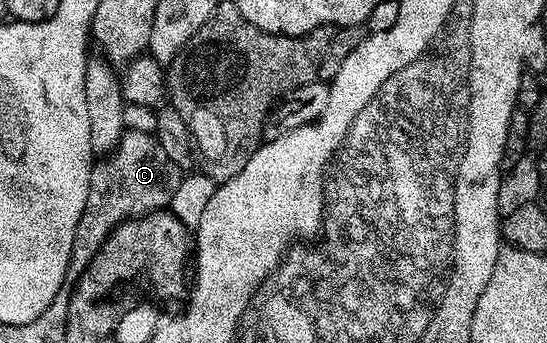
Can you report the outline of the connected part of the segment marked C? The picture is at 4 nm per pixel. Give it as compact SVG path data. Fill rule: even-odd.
M125 130L120 144L107 158L93 166L86 209L82 213L82 221L78 221L78 233L74 233L68 279L79 279L98 253L99 247L120 223L148 215L151 211L165 210L174 197L181 178L181 168L166 155L155 134Z

